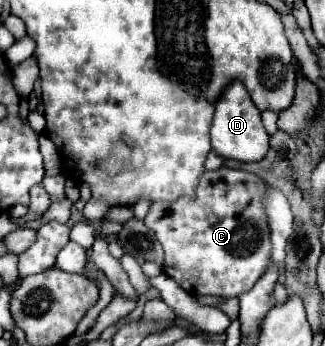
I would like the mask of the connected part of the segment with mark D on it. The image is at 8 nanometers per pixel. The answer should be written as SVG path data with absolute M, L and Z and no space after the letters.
M241 82L225 88L225 94L215 104L215 116L211 126L211 146L213 152L223 158L233 158L239 162L259 162L269 150L269 134L263 128L261 112L253 106L249 92Z

